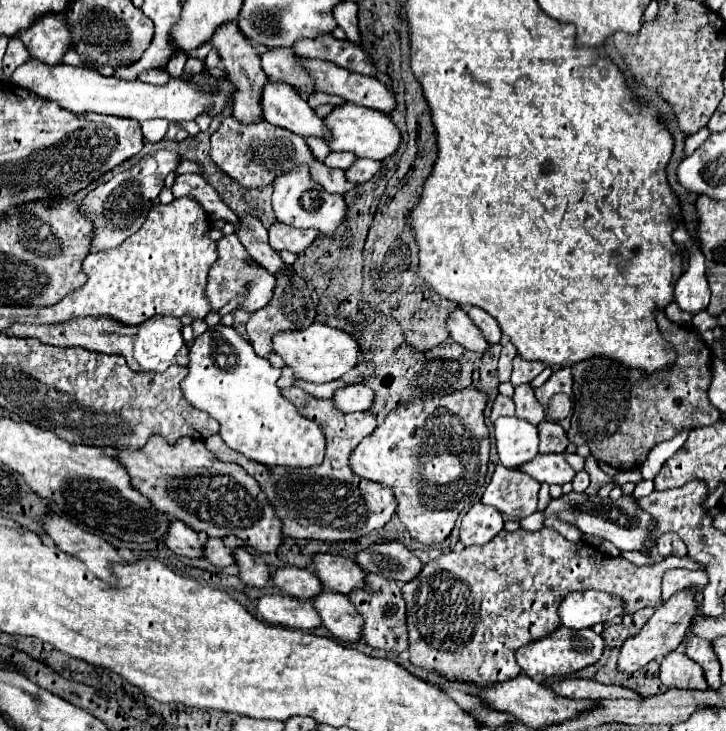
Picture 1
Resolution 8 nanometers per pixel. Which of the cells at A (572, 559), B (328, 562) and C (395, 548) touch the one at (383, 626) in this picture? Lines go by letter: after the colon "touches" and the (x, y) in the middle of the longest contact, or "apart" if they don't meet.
A: touches (405, 615)
B: touches (360, 585)
C: touches (384, 577)

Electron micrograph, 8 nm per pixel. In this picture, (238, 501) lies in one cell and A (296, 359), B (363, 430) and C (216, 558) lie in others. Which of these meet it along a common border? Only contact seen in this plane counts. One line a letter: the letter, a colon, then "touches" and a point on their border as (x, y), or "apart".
A: apart
B: touches (254, 478)
C: touches (217, 537)

